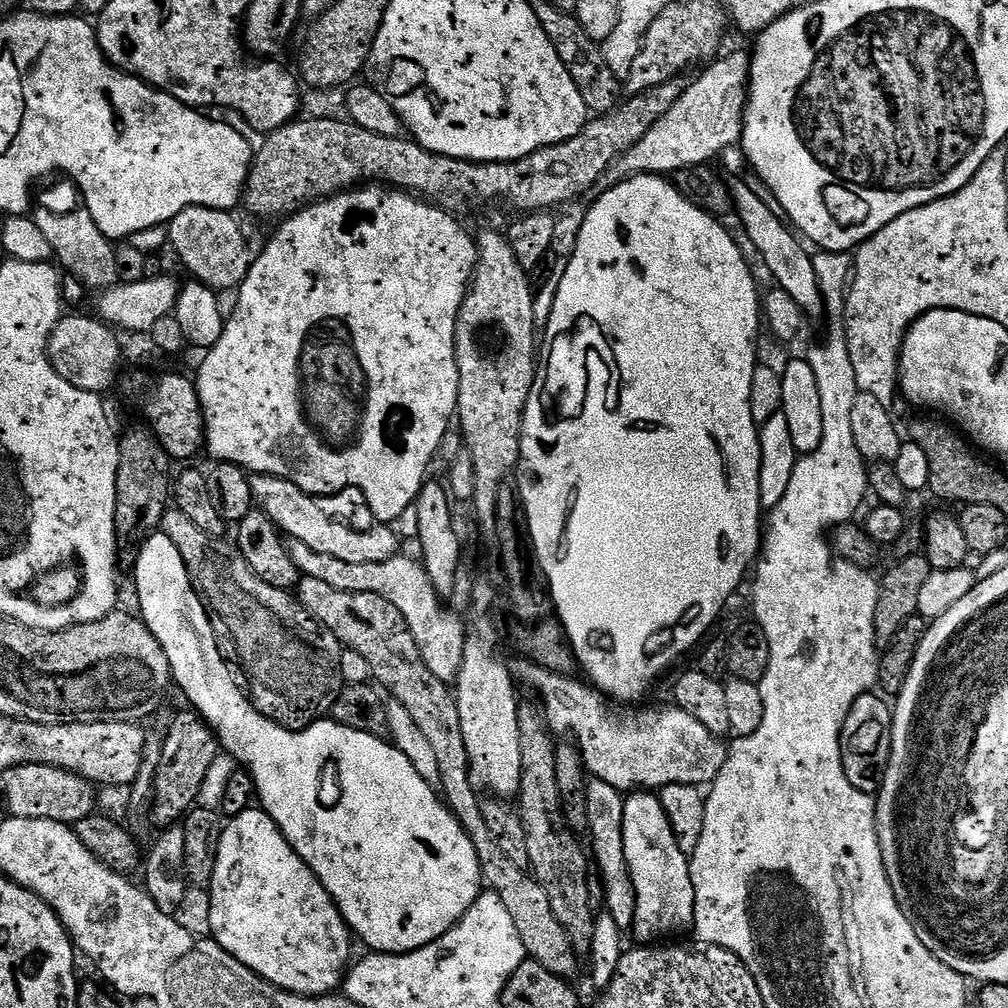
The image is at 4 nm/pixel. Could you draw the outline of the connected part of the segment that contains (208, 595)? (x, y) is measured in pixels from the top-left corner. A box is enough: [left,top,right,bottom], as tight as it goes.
[162,506,342,732]

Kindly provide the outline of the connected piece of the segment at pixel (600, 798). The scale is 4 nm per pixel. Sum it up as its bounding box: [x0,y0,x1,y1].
[584,778,636,930]

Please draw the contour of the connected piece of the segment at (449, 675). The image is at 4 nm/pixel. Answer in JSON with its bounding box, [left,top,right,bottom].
[288,539,466,682]

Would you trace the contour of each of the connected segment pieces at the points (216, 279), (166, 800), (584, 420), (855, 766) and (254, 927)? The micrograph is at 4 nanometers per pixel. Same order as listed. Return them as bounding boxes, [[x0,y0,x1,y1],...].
[[166,208,254,290],[150,710,222,830],[518,176,762,704],[840,694,892,797],[210,806,354,996]]

